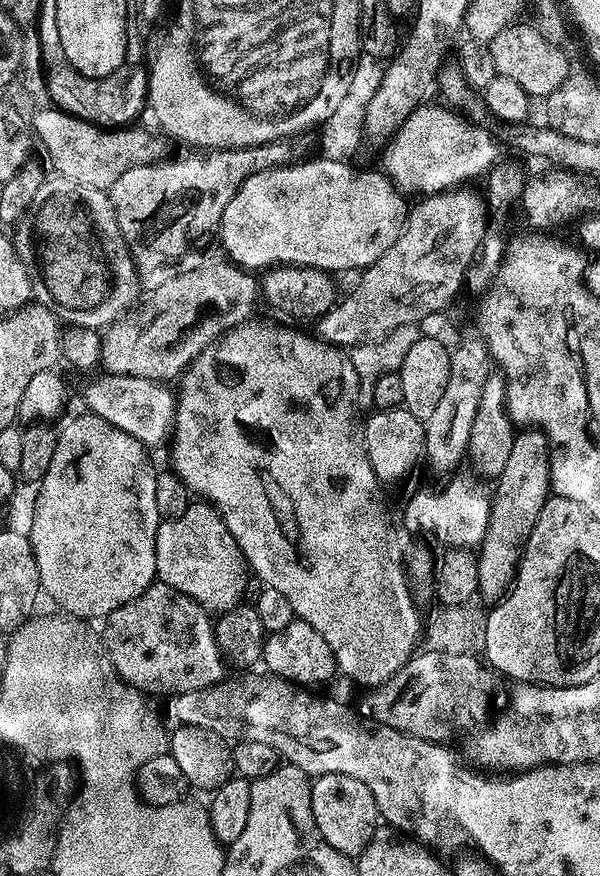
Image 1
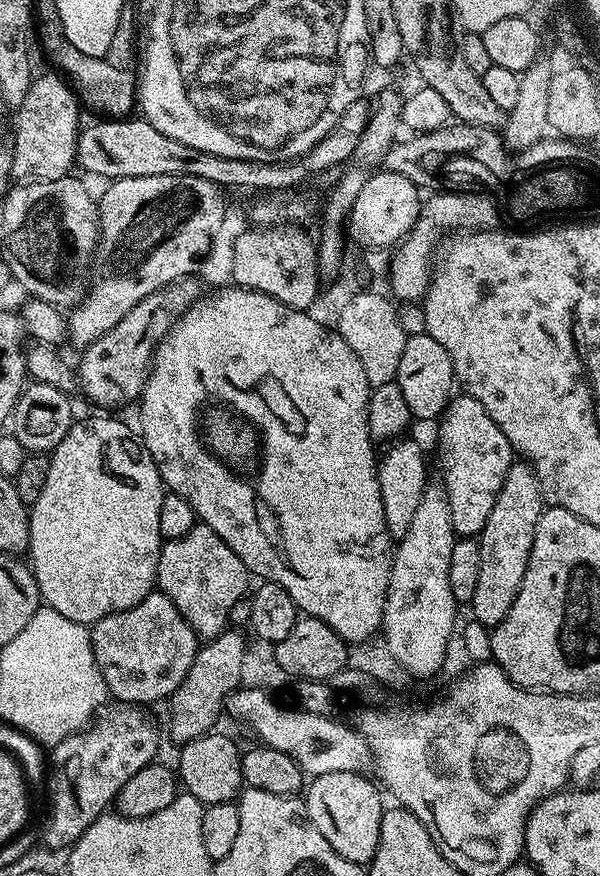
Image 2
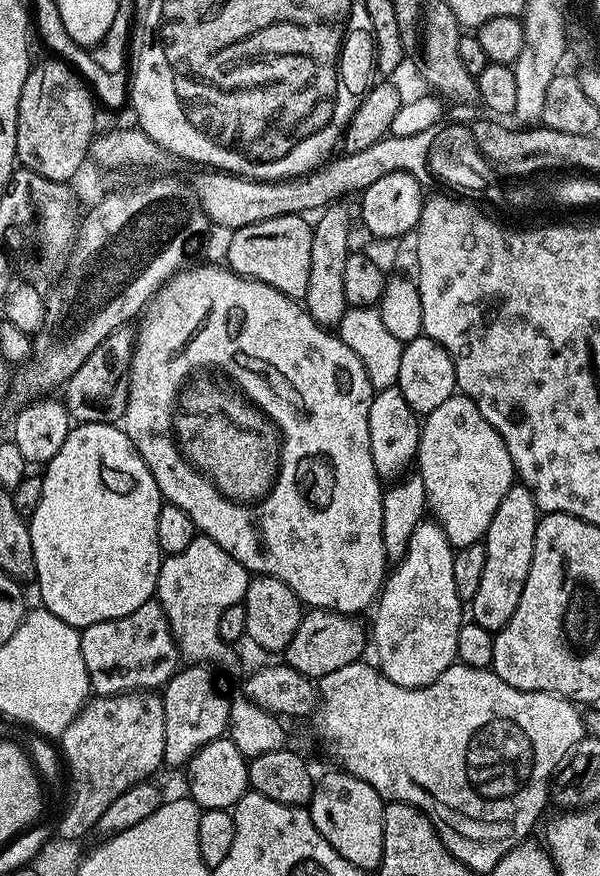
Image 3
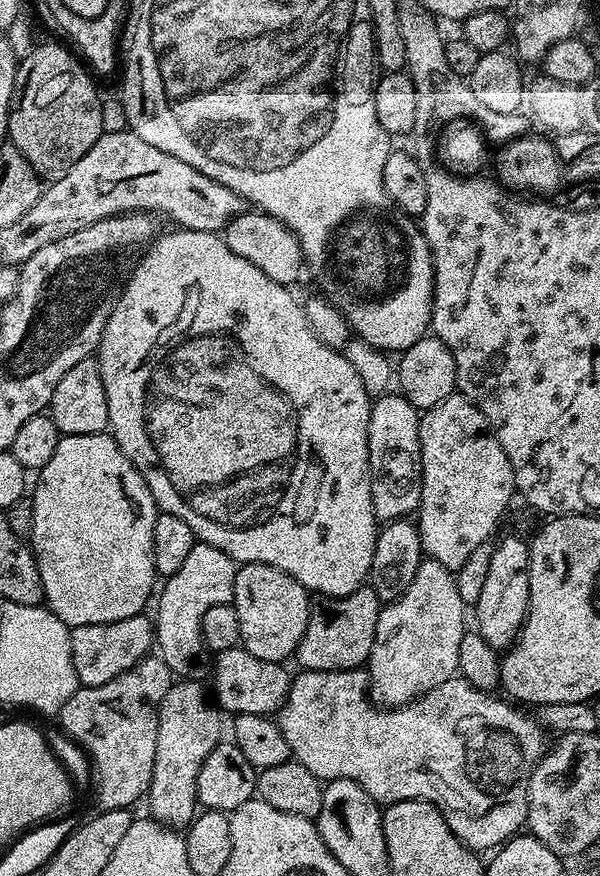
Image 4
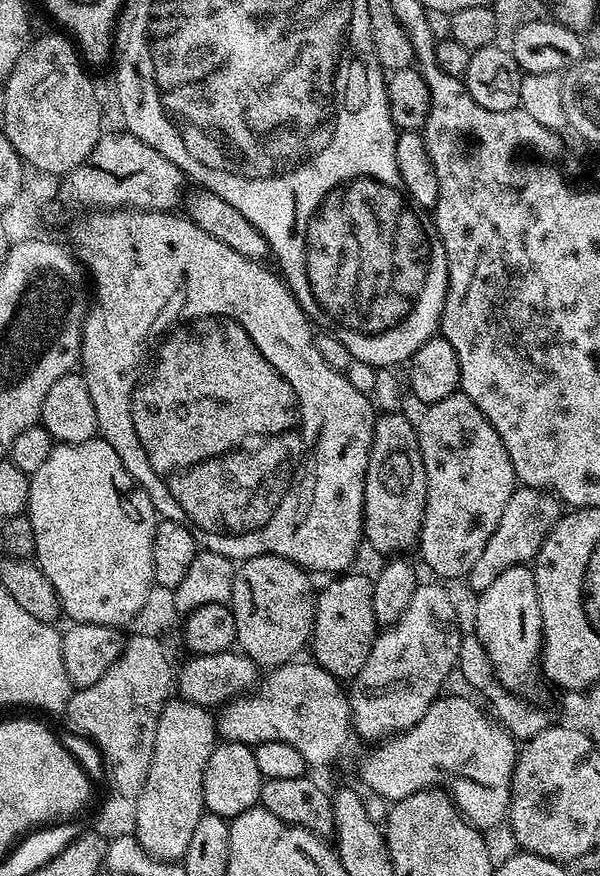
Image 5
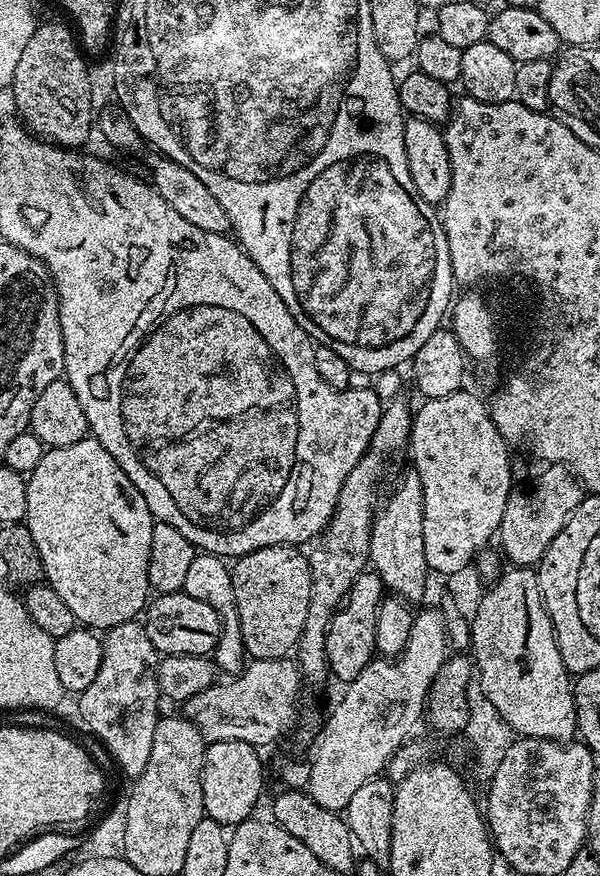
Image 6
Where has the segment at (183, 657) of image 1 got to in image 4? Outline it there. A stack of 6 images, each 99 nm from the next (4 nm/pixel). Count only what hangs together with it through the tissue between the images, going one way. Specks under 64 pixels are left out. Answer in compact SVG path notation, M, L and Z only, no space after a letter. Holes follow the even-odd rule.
M147 615L131 616L118 622L91 624L71 629L70 654L74 662L76 679L83 687L102 686L110 678L118 678L149 655L154 648L154 624Z

